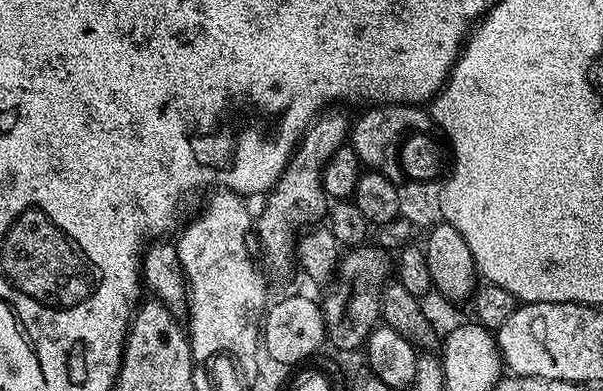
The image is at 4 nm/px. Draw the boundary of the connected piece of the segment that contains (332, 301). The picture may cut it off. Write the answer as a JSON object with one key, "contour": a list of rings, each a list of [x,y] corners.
{"contour":[[[359,246],[353,250],[347,251],[341,257],[338,270],[336,273],[336,283],[333,285],[334,292],[330,292],[326,296],[326,301],[321,301],[322,317],[326,323],[326,340],[329,343],[334,343],[336,347],[343,348],[344,351],[350,352],[353,348],[361,349],[365,345],[366,340],[370,337],[371,332],[380,324],[380,293],[388,278],[386,275],[391,275],[392,264],[386,261],[387,253],[378,246]]]}

